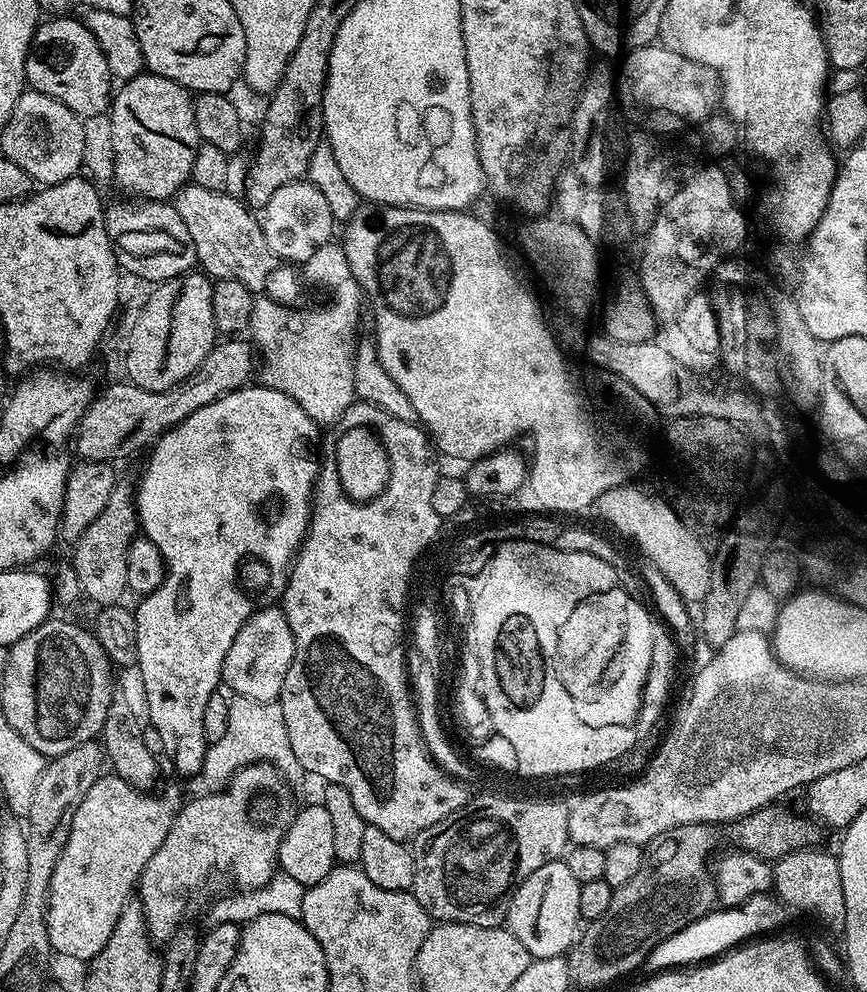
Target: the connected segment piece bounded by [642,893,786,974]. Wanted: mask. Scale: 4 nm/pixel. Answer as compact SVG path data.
M769 893L754 895L738 907L715 909L652 948L644 960L643 969L647 969L650 974L658 974L673 968L700 964L715 959L751 938L769 933L766 931L783 922L784 912L786 913L786 910L781 901Z

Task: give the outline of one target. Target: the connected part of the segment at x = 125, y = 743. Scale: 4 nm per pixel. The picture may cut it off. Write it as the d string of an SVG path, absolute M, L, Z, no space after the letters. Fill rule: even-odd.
M121 667L115 673L112 685L110 710L106 710L106 722L102 733L102 747L111 771L122 777L130 786L141 790L155 789L160 776L160 760L146 750L145 731L148 722L146 686L142 682L139 667Z

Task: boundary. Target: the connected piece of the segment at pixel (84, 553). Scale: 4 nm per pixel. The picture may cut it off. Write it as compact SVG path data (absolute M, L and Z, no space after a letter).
M117 479L106 507L76 541L72 552L70 567L76 572L81 593L96 603L96 606L119 604L128 592L126 582L126 550L130 550L130 542L138 535L136 518L136 497L133 481Z

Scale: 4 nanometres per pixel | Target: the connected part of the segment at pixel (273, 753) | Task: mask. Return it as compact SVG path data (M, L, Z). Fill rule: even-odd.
M236 696L233 701L233 704L228 708L228 716L226 712L222 731L219 733L221 736L209 743L208 750L204 754L202 773L204 772L204 780L208 783L207 787L212 790L219 790L227 785L234 774L238 774L246 766L261 762L273 764L288 778L291 778L295 772L299 773L301 771L300 763L298 758L294 758L294 750L290 750L290 734L286 734L286 722L282 718L282 710L279 703L263 704L245 696Z

